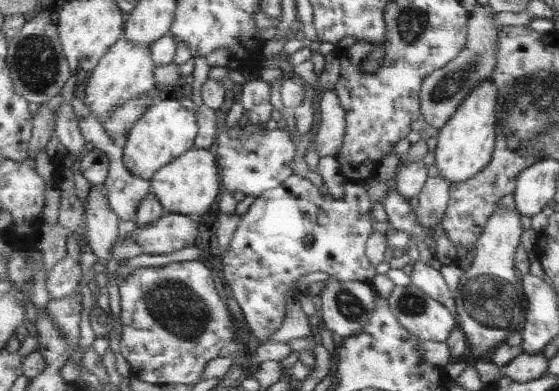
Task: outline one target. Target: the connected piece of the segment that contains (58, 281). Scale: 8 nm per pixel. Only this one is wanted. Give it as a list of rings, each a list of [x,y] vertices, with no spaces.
[[[66,255],[48,272],[46,288],[52,299],[70,296],[82,284],[82,262]]]

